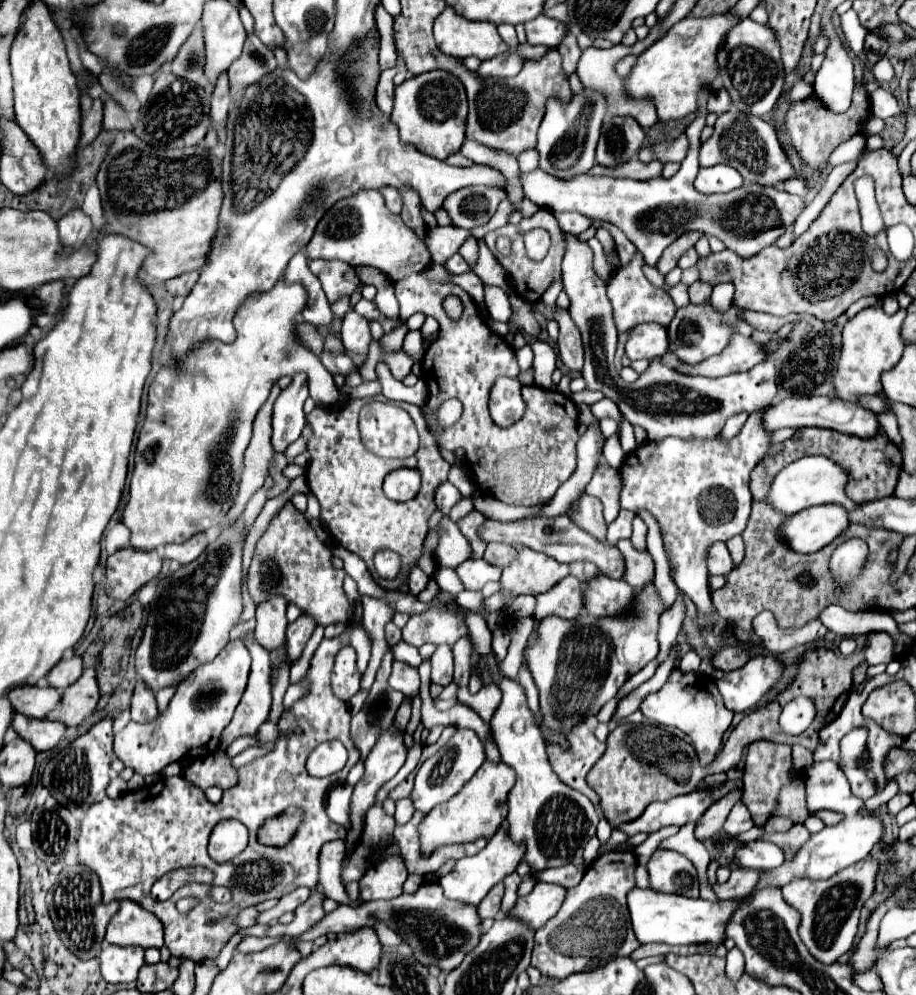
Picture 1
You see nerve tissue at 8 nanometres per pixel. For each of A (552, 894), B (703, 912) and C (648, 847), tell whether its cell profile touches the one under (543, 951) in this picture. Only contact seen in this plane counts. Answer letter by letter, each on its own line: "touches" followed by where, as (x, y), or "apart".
A: touches (556, 913)
B: touches (630, 917)
C: touches (635, 857)

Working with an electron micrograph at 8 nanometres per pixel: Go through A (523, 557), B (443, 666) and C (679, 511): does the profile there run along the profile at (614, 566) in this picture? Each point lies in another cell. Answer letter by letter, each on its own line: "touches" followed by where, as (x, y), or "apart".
A: touches (540, 552)
B: apart
C: apart

